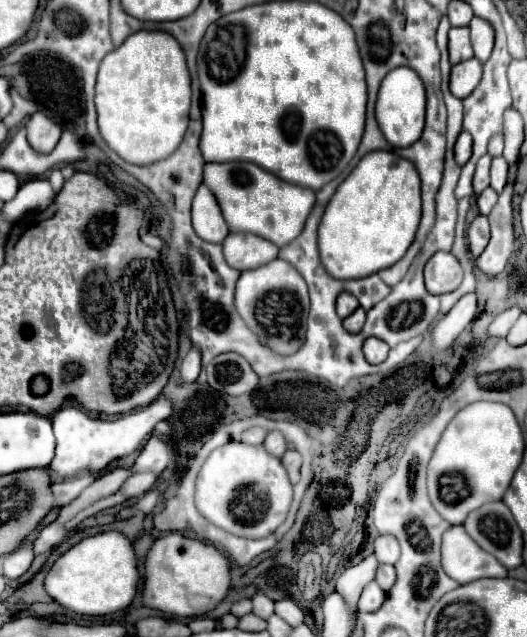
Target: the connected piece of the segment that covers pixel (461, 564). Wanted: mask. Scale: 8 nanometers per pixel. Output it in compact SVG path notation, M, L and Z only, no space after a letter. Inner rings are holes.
M451 526L443 534L441 566L449 578L459 584L469 584L479 578L505 578L507 568L501 566L491 554L481 550L463 526Z

